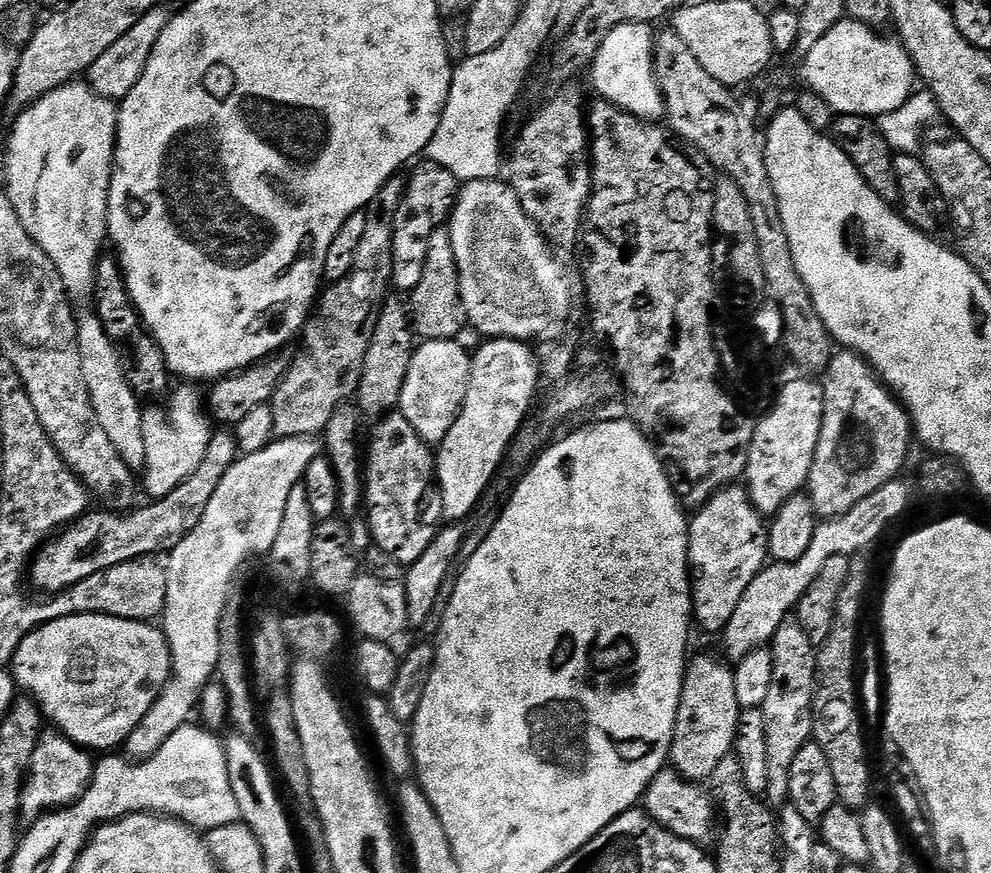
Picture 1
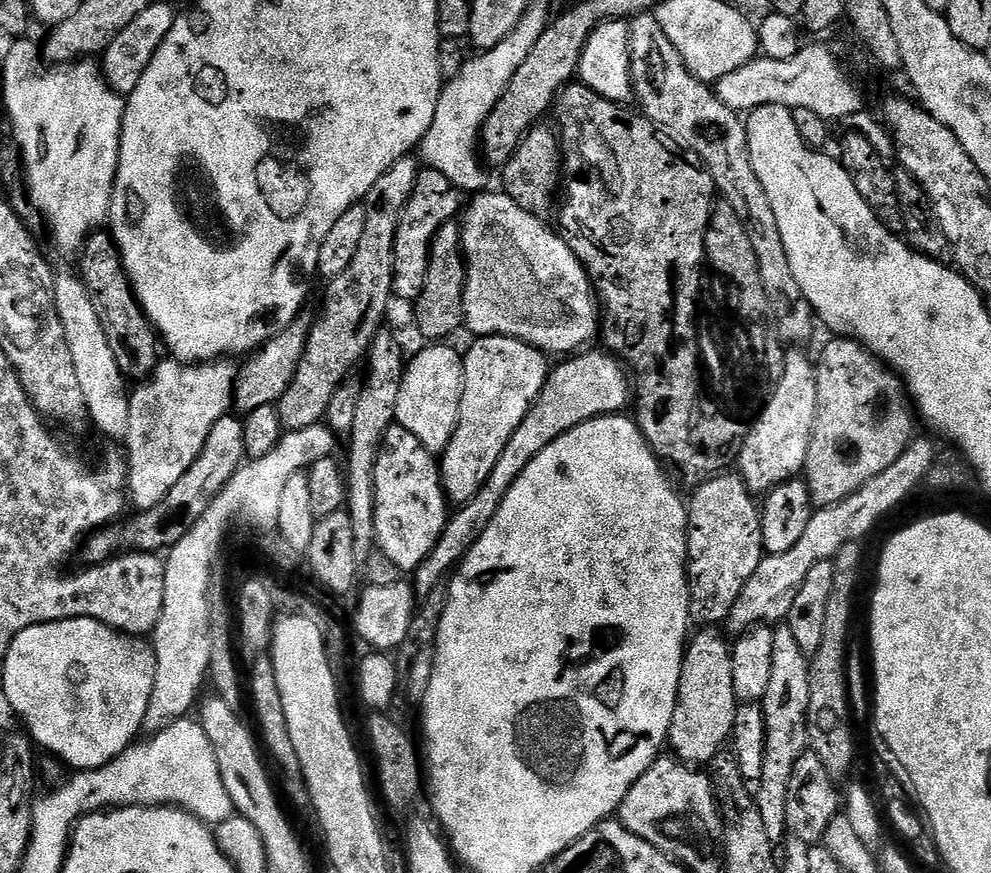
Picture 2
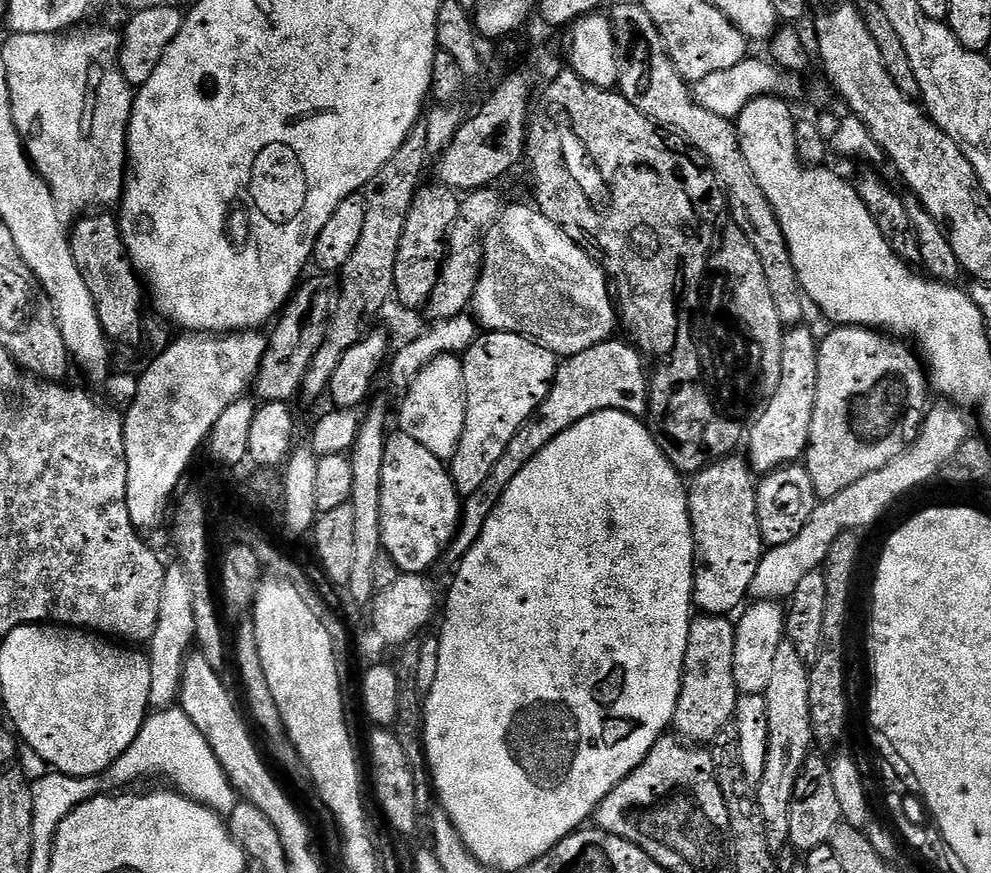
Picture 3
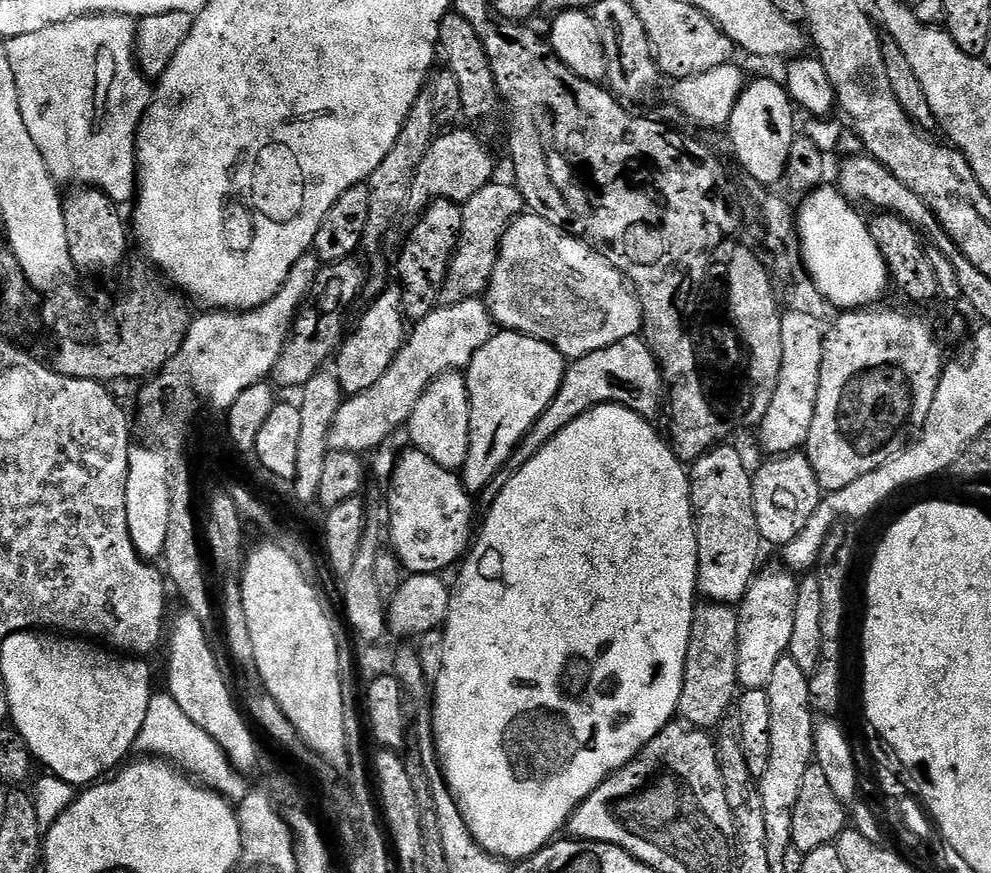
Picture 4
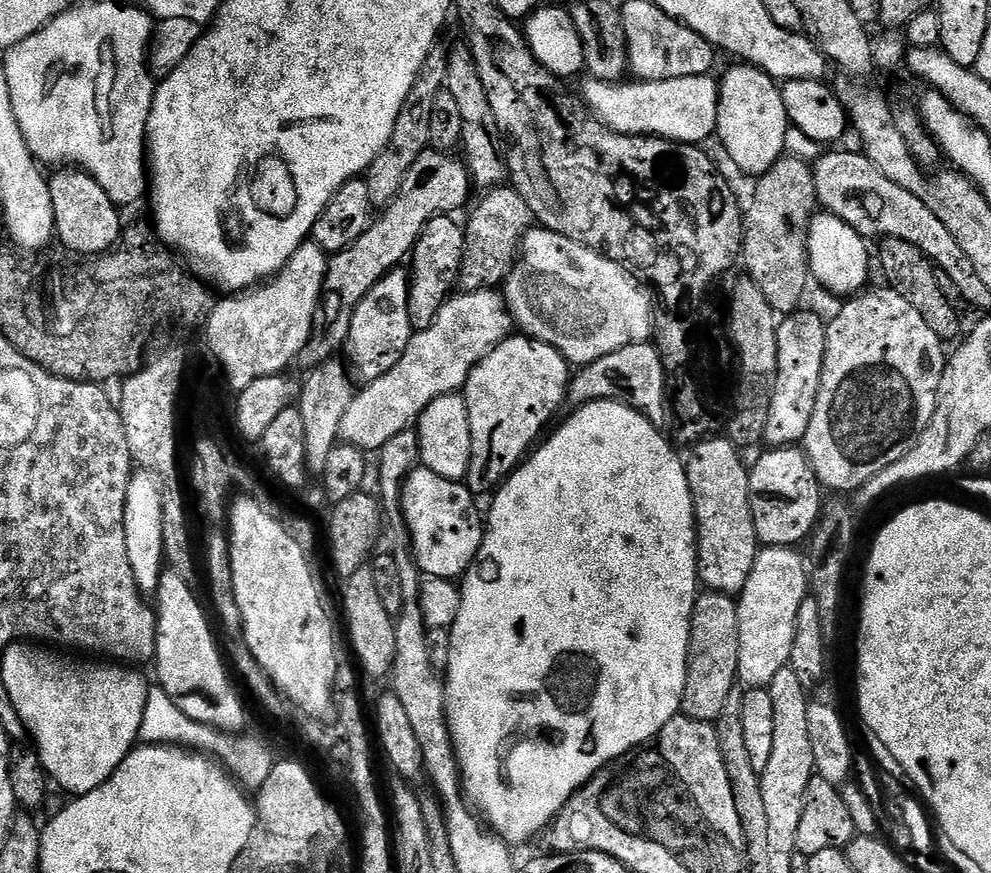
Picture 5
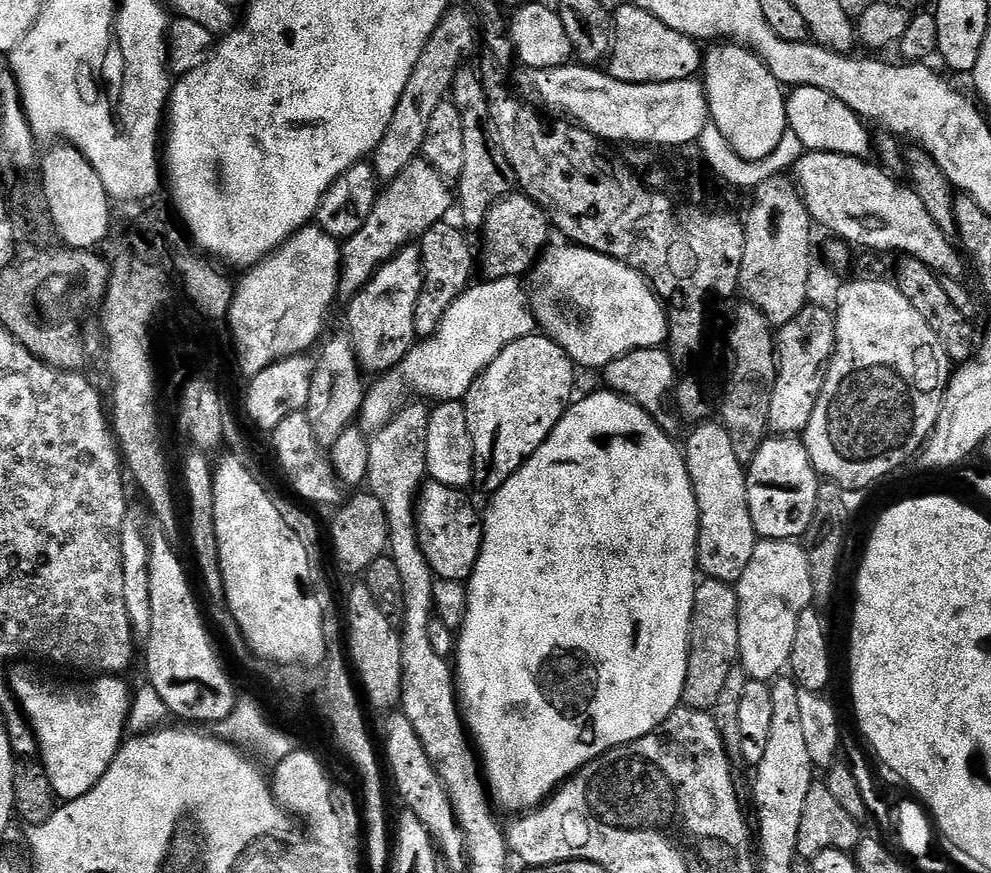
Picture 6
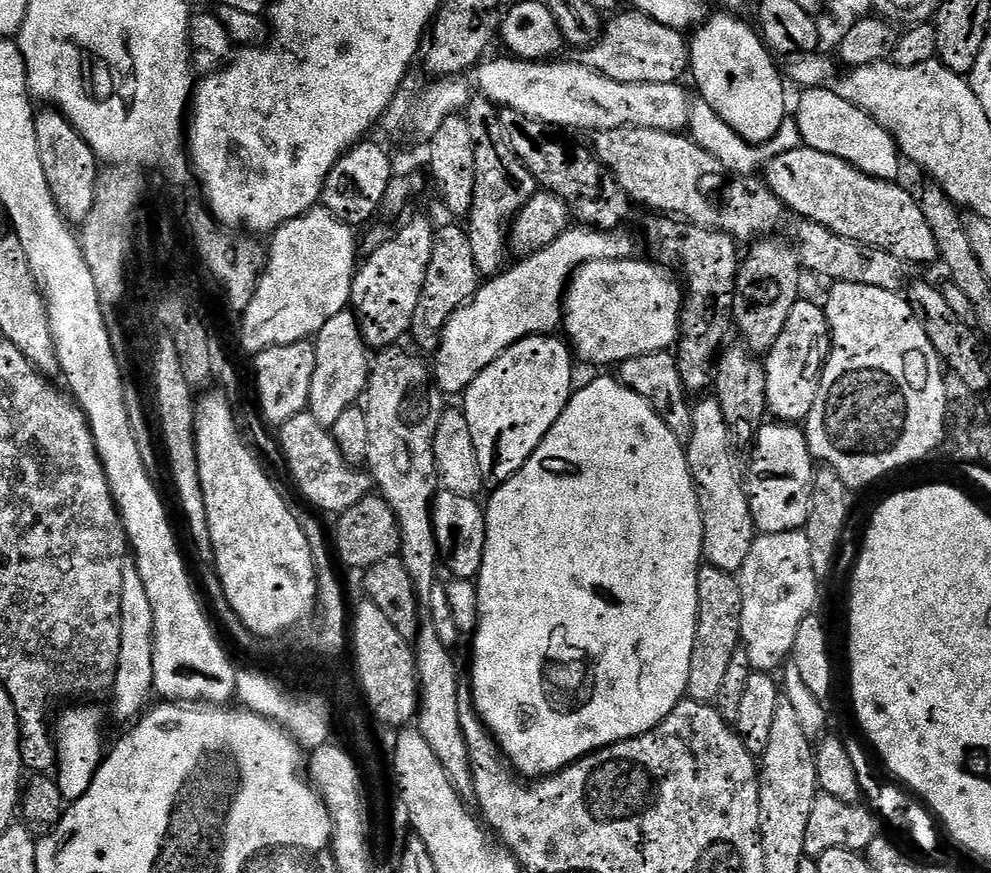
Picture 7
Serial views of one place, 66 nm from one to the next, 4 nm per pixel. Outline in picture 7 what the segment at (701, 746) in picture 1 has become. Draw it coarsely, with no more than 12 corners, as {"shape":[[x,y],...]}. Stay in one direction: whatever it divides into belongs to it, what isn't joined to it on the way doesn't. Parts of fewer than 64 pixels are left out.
{"shape":[[698,574],[687,695],[712,702],[740,646],[742,590]]}

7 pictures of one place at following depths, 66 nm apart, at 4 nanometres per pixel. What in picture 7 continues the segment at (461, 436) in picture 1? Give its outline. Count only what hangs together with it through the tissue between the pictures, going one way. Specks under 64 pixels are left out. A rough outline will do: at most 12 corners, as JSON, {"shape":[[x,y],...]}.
{"shape":[[524,337],[462,393],[485,489],[532,457],[574,391],[574,353]]}

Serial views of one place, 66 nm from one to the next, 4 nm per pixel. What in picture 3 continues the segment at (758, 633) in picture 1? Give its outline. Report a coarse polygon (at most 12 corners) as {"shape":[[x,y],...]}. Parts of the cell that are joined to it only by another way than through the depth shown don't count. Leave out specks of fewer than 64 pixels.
{"shape":[[940,402],[917,447],[820,500],[765,551],[751,599],[787,601],[843,532],[952,455],[969,417]]}

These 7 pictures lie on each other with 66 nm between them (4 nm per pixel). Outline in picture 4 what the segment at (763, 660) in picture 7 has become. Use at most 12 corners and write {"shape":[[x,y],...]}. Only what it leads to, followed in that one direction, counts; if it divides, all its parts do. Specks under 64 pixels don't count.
{"shape":[[761,571],[738,605],[739,687],[767,689],[797,577]]}

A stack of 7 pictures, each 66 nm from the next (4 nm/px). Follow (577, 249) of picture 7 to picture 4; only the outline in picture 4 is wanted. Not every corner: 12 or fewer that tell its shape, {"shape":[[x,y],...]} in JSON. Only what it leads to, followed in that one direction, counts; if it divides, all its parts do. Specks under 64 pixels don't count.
{"shape":[[480,298],[438,306],[370,390],[349,395],[331,451],[365,454],[407,425],[439,376],[494,335]]}

